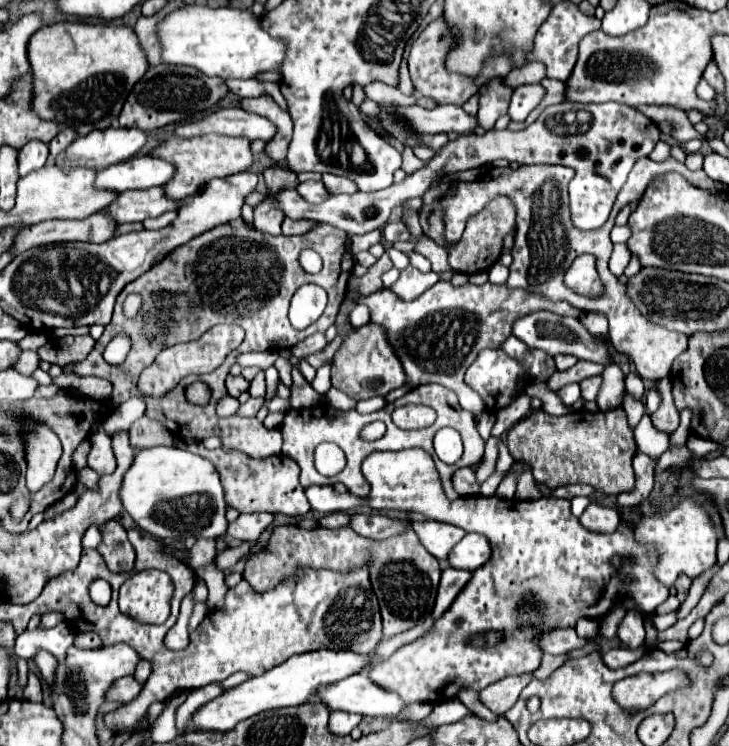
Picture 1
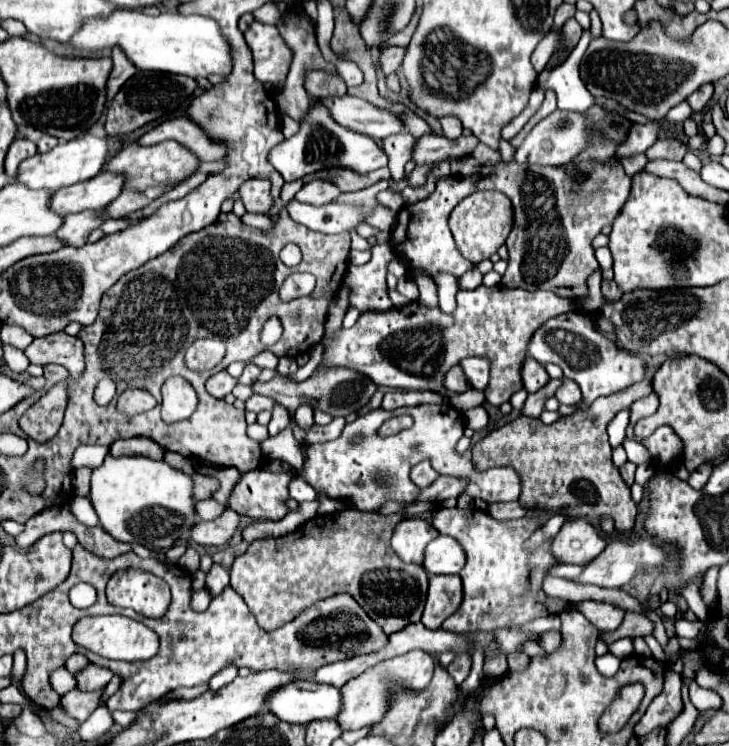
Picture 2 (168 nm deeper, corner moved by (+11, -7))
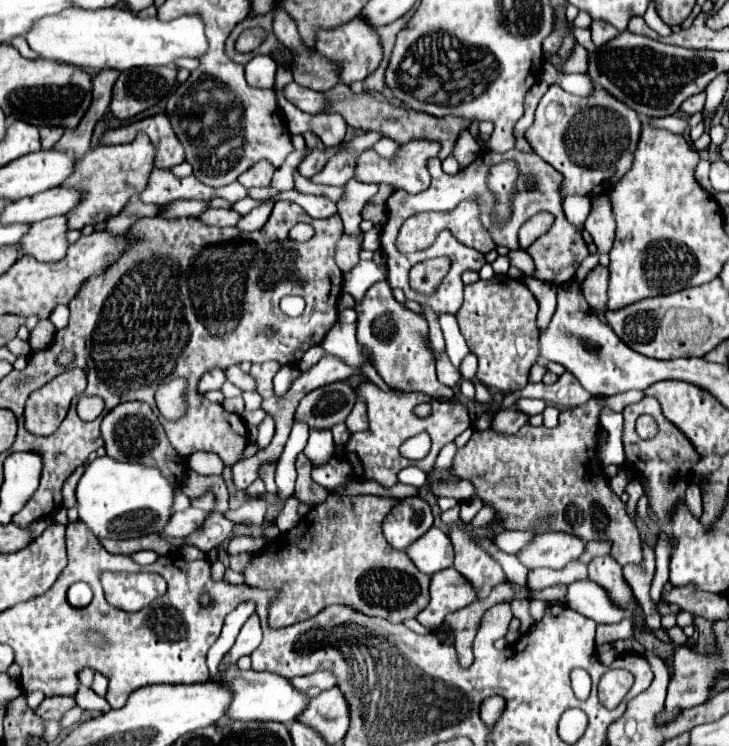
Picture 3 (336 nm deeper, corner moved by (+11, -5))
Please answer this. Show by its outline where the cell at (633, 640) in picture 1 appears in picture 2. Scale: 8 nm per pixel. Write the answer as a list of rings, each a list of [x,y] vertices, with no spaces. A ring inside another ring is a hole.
[[[584,600],[584,602],[576,602],[572,604],[578,612],[582,612],[600,632],[612,632],[616,630],[622,620],[626,610],[616,606],[616,604],[608,604],[608,602],[596,602],[596,600]]]

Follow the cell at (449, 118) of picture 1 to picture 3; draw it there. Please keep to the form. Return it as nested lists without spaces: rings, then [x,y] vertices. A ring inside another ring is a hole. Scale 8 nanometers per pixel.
[[[292,82],[284,88],[284,96],[294,106],[298,106],[302,112],[308,112],[308,114],[322,114],[322,112],[326,112],[326,106],[328,106],[328,98],[322,92],[302,88],[296,82]]]

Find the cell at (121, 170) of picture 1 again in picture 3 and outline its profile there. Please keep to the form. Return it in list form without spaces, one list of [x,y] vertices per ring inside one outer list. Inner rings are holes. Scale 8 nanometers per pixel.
[[[66,186],[50,188],[30,198],[12,202],[8,206],[8,212],[4,212],[4,222],[38,222],[50,216],[68,214],[78,206],[82,196],[84,192],[76,188],[66,188]]]

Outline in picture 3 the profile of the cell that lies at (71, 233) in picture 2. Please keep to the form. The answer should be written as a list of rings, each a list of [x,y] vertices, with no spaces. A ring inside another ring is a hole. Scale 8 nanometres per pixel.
[[[54,216],[30,226],[28,236],[20,242],[20,254],[30,254],[38,260],[62,260],[68,250],[68,218]]]

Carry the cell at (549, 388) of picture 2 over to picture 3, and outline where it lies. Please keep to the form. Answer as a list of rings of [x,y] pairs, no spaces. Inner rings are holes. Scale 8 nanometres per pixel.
[[[510,406],[508,410],[500,410],[496,416],[494,416],[494,422],[492,422],[492,428],[500,430],[500,432],[518,432],[524,424],[528,424],[528,414],[520,412],[516,406]]]

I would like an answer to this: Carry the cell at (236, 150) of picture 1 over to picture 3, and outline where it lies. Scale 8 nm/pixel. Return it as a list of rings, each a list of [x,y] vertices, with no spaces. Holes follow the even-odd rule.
[[[138,136],[132,144],[124,146],[100,146],[90,150],[84,160],[80,160],[80,168],[64,182],[64,186],[72,186],[84,190],[84,200],[68,212],[68,228],[82,228],[88,224],[106,222],[110,216],[122,212],[122,208],[130,202],[134,194],[146,190],[150,174],[156,162],[156,146],[146,138]]]

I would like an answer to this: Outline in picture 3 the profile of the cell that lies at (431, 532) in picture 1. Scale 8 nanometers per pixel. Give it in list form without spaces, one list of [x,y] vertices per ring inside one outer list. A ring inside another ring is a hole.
[[[412,496],[402,500],[402,504],[386,516],[382,530],[392,548],[406,550],[432,528],[432,520],[430,506],[420,496]]]

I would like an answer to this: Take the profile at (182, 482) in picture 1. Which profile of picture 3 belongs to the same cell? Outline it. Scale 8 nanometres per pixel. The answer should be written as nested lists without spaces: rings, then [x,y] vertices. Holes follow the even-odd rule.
[[[110,456],[96,458],[86,468],[76,488],[80,520],[96,538],[140,538],[148,534],[164,534],[172,516],[176,488],[156,466],[138,462],[118,462]]]

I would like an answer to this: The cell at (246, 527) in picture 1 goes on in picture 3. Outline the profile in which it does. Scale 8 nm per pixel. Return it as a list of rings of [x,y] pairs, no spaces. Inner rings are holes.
[[[188,508],[184,512],[174,512],[164,534],[174,536],[174,538],[188,538],[192,532],[196,532],[206,522],[208,516],[210,512],[200,510],[200,508]]]

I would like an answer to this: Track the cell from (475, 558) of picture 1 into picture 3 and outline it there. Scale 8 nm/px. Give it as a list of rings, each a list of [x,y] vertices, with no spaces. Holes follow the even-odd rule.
[[[430,528],[412,548],[406,550],[416,568],[424,574],[434,574],[454,564],[454,548],[446,532],[440,528]]]

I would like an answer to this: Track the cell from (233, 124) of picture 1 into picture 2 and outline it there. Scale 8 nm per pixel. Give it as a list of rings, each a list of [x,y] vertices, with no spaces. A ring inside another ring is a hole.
[[[188,118],[164,120],[150,132],[142,134],[136,142],[144,144],[144,146],[152,146],[152,144],[158,144],[164,140],[176,140],[176,142],[188,146],[188,150],[192,150],[192,154],[196,154],[196,158],[200,158],[202,162],[220,160],[226,154],[222,144],[212,142],[208,138],[208,134],[204,134],[204,130],[200,126],[196,126],[194,122],[188,122]]]

